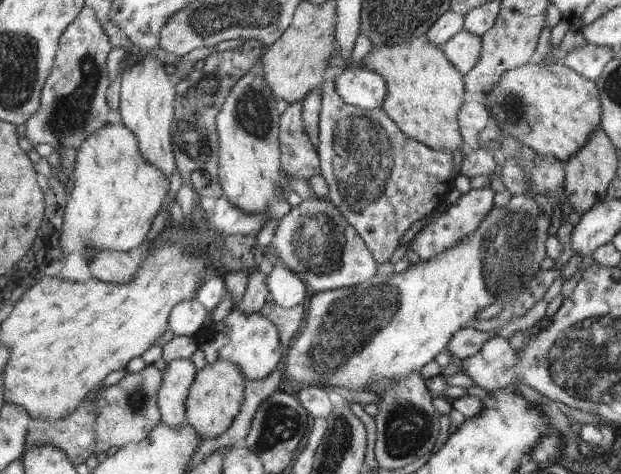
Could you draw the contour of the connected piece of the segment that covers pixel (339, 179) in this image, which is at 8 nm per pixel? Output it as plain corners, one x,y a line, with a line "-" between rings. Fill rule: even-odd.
325,76
319,88
322,96
318,122
317,154
320,158
320,175
329,187
325,198
336,207
341,216
359,233
373,259
378,263
389,261
399,247
401,236
445,201
459,175
453,165
451,153
434,149
407,136
381,108
367,110
346,103
337,94
334,76

